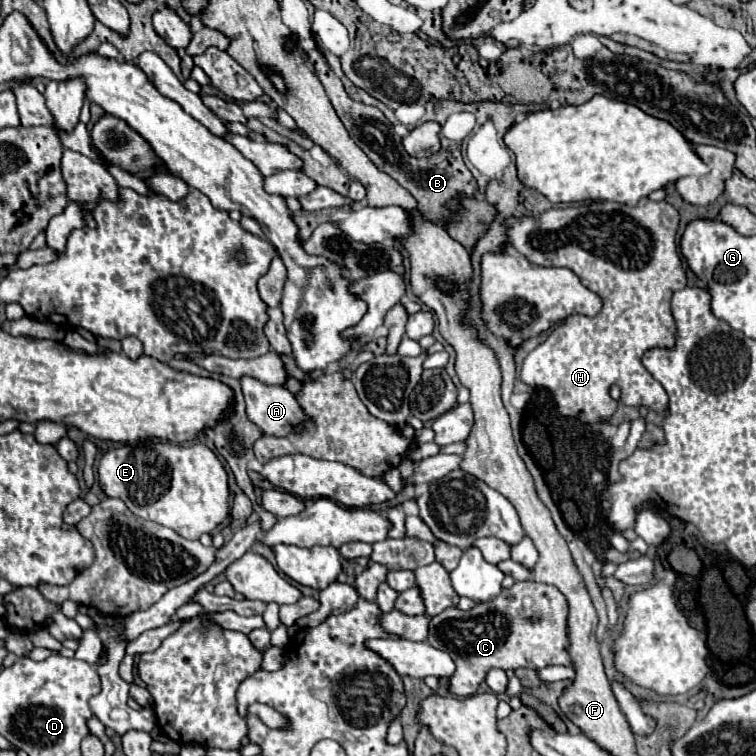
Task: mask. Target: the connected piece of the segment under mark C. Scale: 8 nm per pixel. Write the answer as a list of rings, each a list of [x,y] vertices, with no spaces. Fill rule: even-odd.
[[[521,581],[509,589],[503,589],[501,595],[497,595],[489,603],[479,603],[469,611],[451,607],[451,609],[445,609],[443,613],[431,617],[427,643],[433,645],[435,649],[441,649],[451,655],[451,659],[457,665],[457,671],[453,673],[453,677],[449,681],[449,689],[455,695],[467,697],[477,691],[479,683],[483,683],[485,675],[491,669],[509,671],[509,669],[519,669],[519,667],[543,669],[549,665],[573,665],[573,659],[569,659],[567,617],[569,617],[569,603],[565,603],[565,595],[561,595],[561,591],[557,591],[557,587],[537,583],[537,581]]]

